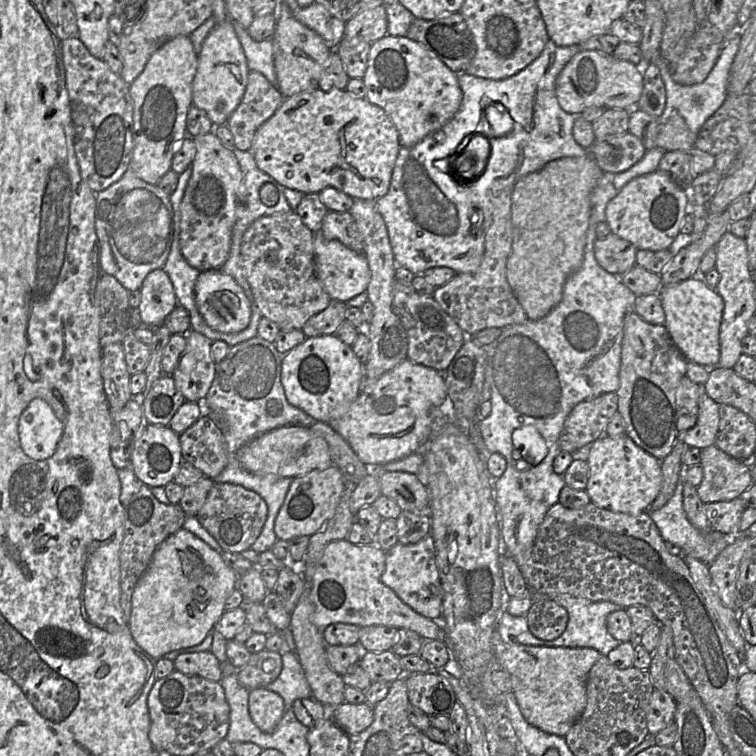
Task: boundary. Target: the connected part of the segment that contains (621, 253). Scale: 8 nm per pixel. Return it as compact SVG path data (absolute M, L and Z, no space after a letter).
M612 232L604 239L597 238L593 250L599 266L613 275L621 276L636 265L638 249Z

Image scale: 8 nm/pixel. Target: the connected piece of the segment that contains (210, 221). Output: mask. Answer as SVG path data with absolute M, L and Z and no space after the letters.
M213 131L193 139L196 155L180 204L179 243L187 263L203 272L220 269L229 257L243 173L234 152L224 146Z

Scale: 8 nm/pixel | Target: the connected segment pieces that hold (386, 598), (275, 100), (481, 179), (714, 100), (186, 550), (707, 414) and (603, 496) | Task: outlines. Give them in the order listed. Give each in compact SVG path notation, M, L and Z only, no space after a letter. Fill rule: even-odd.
M347 538L335 540L327 545L323 556L316 566L311 580L312 600L315 603L313 623L324 630L334 623L351 623L360 627L368 625L385 625L398 629L409 629L418 633L425 640L444 640L444 630L432 619L429 619L403 602L397 594L385 585L381 576L386 567L386 551L375 544L354 544Z
M249 72L243 98L226 122L236 148L242 151L251 149L256 131L272 117L284 98L277 86L261 73Z
M549 39L540 56L517 74L503 79L491 80L473 76L467 72L458 73L458 82L463 93L460 109L441 129L430 134L412 147L401 147L393 169L389 190L386 195L376 200L376 207L388 230L396 267L410 270L420 275L433 267L447 267L458 273L474 272L480 266L485 249L485 231L493 219L495 198L499 193L526 175L542 169L547 163L566 157L587 155L573 137L576 116L565 112L559 105L556 95L556 81L566 64L578 53L580 46L557 46ZM491 103L501 103L513 119L512 131L502 137L491 137L490 126L484 109ZM474 134L482 134L489 139L490 156L479 176L467 179L465 175L450 178L450 173L464 173L458 168L455 159L468 145ZM477 213L479 220L471 222L471 216Z
M741 29L736 30L733 34L727 34L726 42L707 78L702 83L691 86L681 85L675 82L669 73L669 64L662 58L660 52L654 56L652 63L656 64L659 68L666 88L666 105L663 113L658 118L659 124L666 124L672 116L673 111L678 111L697 139L701 127L722 106L728 95L729 73L736 53L738 52L740 40Z
M181 528L155 549L147 569L134 588L128 621L134 641L153 659L201 643L212 633L215 624L225 612L226 599L238 588L238 579L239 575L219 553L193 533Z
M703 387L696 424L680 435L678 440L682 440L688 447L699 450L712 446L715 443L719 421L719 404L708 396Z
M626 434L617 437L603 435L593 442L581 459L589 466L586 493L599 508L636 516L646 512L657 498L661 483L660 461L639 447Z

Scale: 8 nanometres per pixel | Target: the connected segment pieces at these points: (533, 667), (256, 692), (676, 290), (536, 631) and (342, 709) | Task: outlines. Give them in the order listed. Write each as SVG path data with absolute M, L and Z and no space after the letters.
M521 644L496 646L496 660L513 680L513 693L525 720L540 730L563 736L583 713L587 678L601 654L590 647L548 647Z
M266 688L250 690L248 707L253 722L263 732L272 732L286 711L283 698Z
M695 276L674 285L662 285L658 291L665 312L666 327L671 339L688 362L706 368L716 367L720 359L719 333L724 301L702 277Z
M553 599L533 601L526 614L530 632L542 640L555 640L566 629L568 611Z
M343 702L332 709L332 719L348 735L359 734L374 720L374 706L364 702L353 704Z

